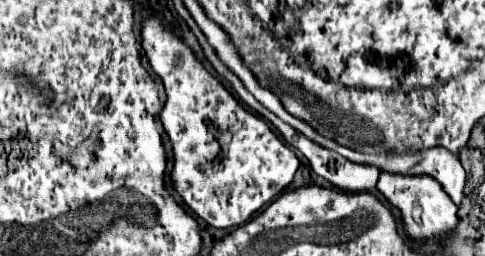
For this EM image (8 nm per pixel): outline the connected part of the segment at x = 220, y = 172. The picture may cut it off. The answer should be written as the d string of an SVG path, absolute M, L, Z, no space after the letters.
M149 17L141 23L141 45L167 93L159 119L171 141L173 189L207 225L217 229L243 225L293 181L299 159L277 139L263 117L247 111L203 67L193 49L163 19Z

